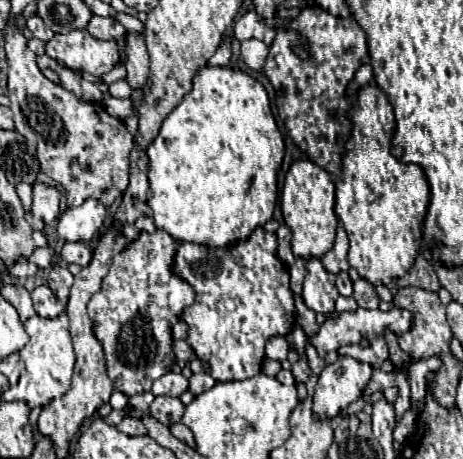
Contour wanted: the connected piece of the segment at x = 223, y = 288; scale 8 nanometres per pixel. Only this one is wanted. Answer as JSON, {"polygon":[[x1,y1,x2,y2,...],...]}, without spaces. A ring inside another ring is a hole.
{"polygon":[[256,228,246,240,240,240,236,244,230,244,230,246,224,246,224,248,210,248,210,246,204,246,204,244,194,244,194,242,180,242,178,244,178,250,174,254,174,274,180,276,184,282,188,282,194,292,196,292,196,300,190,308,184,308,180,320,188,324,188,338,186,342,192,346,192,350,196,352,196,356,206,362,210,366,210,376,218,382,232,382,232,380,246,380,246,378,252,378,260,372,262,368,262,360,264,360,264,344,270,336,278,336,278,334,288,334,290,328,292,328,292,322,294,322,294,296,290,292,290,278,288,278,288,268,282,264,282,260,278,258,276,254,276,234,272,232,266,232,264,228]]}

